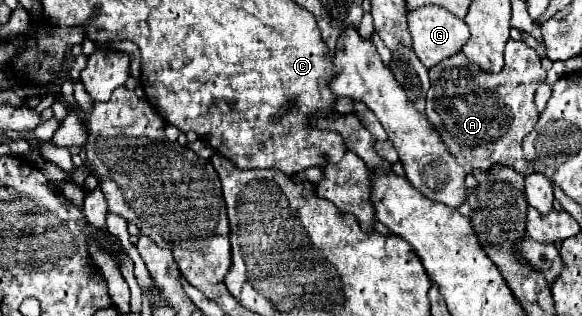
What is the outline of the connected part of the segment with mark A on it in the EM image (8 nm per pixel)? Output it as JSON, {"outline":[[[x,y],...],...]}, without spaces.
{"outline":[[[508,40],[506,50],[504,50],[506,64],[502,72],[498,74],[488,74],[480,68],[468,66],[452,66],[452,62],[442,62],[430,70],[430,92],[426,96],[426,116],[428,122],[432,122],[434,130],[440,134],[442,142],[448,146],[450,154],[456,158],[458,164],[466,166],[470,164],[474,170],[488,170],[492,164],[508,164],[522,172],[524,176],[532,174],[530,162],[522,156],[522,138],[534,130],[536,120],[538,120],[538,110],[534,104],[534,92],[538,84],[546,78],[546,72],[540,66],[540,56],[536,54],[534,48],[530,48],[526,42],[518,40]]]}

